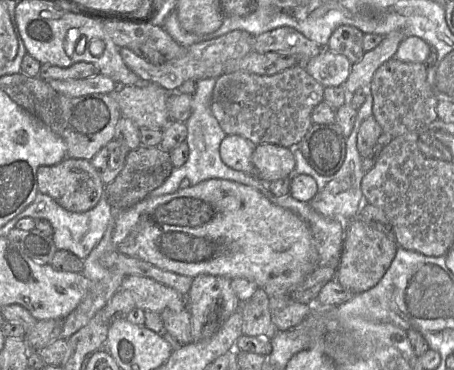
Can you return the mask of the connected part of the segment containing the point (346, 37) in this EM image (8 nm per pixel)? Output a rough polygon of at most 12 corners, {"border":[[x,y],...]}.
{"border":[[341,25],[331,34],[327,48],[360,60],[364,33]]}

